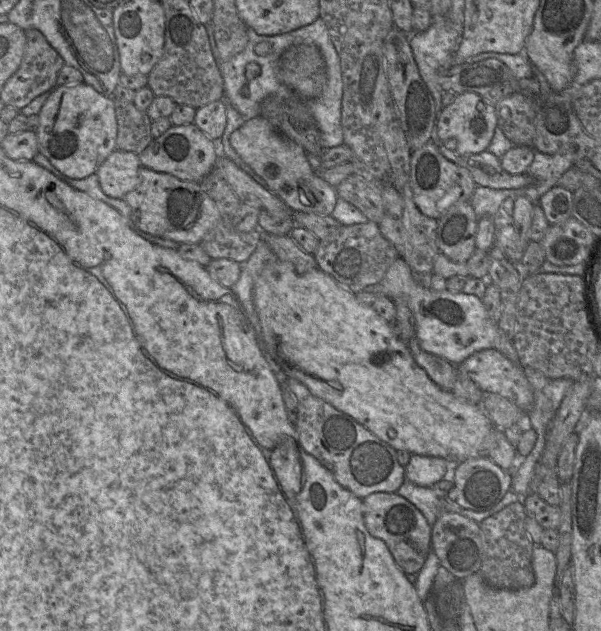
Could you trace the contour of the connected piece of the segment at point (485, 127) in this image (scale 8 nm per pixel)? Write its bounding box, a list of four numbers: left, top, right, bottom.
[435,92,498,155]

